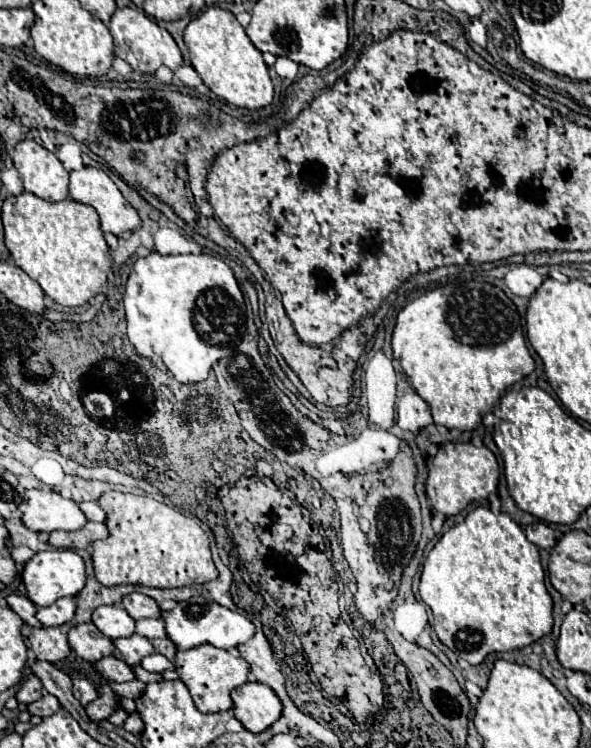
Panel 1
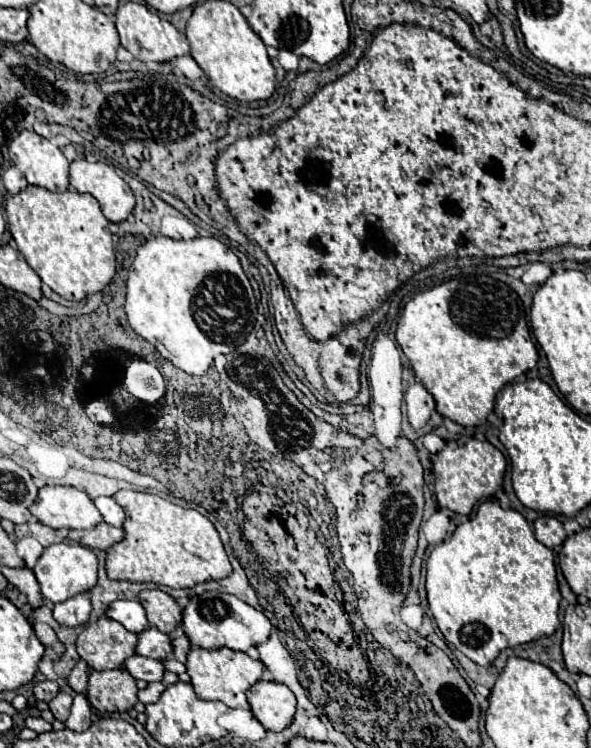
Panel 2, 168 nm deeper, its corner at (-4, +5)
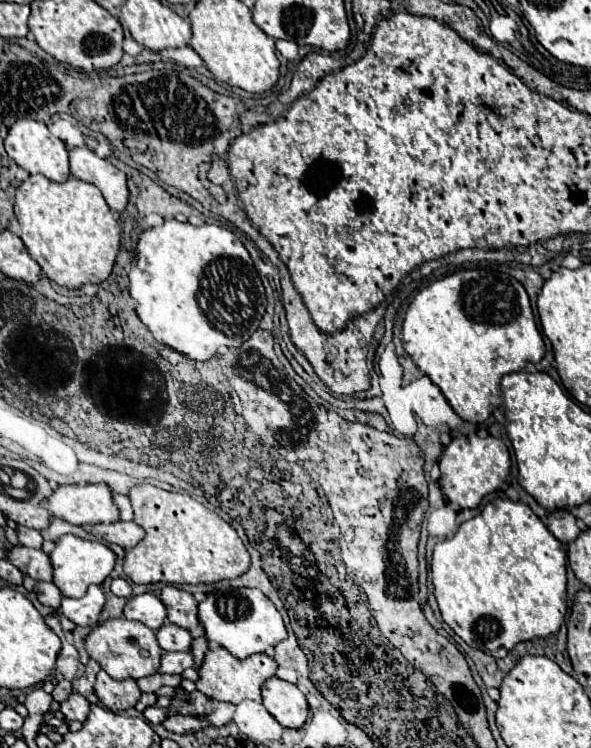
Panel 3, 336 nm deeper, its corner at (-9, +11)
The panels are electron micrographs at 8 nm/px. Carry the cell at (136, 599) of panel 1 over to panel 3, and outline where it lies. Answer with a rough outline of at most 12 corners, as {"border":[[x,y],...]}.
{"border":[[164,586],[160,600],[168,620],[180,628],[200,626],[198,602],[192,594]]}

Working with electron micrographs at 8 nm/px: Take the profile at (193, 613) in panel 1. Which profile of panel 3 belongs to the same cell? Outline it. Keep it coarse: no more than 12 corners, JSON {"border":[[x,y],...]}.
{"border":[[256,588],[198,604],[206,638],[244,660],[286,640],[276,606]]}

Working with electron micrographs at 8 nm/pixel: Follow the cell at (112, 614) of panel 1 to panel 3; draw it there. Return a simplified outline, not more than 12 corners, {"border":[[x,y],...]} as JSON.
{"border":[[156,594],[128,598],[124,618],[152,630],[166,622],[166,606]]}

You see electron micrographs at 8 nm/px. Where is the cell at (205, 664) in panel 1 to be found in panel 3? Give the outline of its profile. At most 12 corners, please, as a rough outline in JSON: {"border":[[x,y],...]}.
{"border":[[208,650],[196,688],[208,698],[260,702],[278,664],[266,654],[246,660]]}

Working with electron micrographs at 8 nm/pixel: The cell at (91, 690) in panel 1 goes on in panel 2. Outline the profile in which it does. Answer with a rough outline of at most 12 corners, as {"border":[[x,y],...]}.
{"border":[[85,692],[73,698],[65,726],[83,732],[91,726],[91,710]]}

